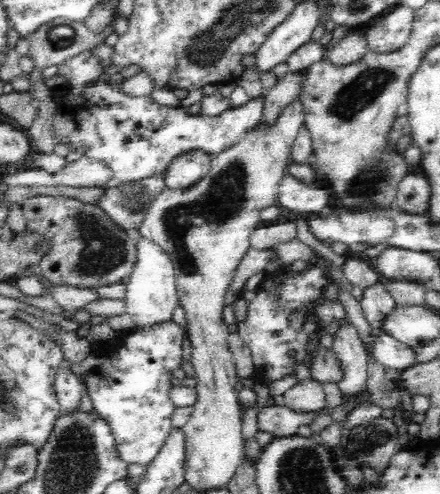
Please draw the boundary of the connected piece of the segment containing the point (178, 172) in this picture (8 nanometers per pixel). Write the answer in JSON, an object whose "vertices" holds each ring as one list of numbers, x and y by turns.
{"vertices":[[195,150,179,156,171,162,162,176,166,178,166,188,187,189,194,186,208,174,213,156,205,151]]}

